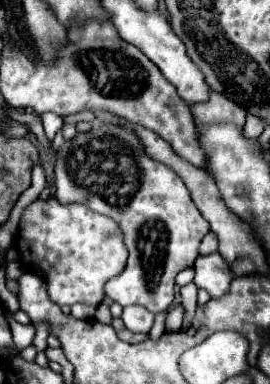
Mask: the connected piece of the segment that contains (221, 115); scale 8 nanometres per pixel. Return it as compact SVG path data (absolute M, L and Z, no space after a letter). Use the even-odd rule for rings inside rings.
M210 93L210 99L204 103L196 103L190 107L194 119L198 123L212 123L212 121L232 121L238 127L244 125L244 117L246 111L238 109L238 105L234 105L234 101L222 97L220 93Z

